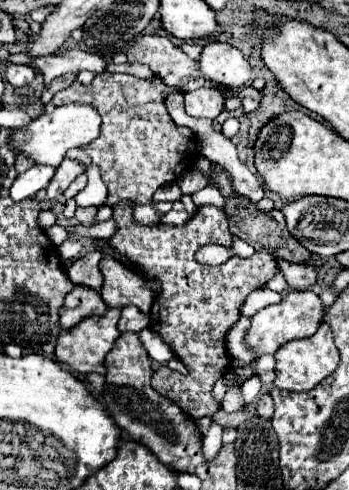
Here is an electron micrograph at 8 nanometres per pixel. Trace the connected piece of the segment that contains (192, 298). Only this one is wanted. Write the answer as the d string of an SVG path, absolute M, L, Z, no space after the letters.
M121 201L113 207L113 221L117 223L117 231L109 239L109 245L119 255L137 263L149 279L161 283L163 291L149 313L149 327L169 343L187 367L187 375L153 375L153 387L175 401L187 415L205 417L207 403L217 403L211 397L211 389L229 367L229 359L225 359L225 335L239 319L239 309L247 295L265 285L279 271L279 263L269 253L255 253L251 259L231 257L223 265L201 265L195 253L203 245L215 243L231 247L227 217L211 205L201 207L187 223L173 227L165 223L141 225L133 219L131 203Z

